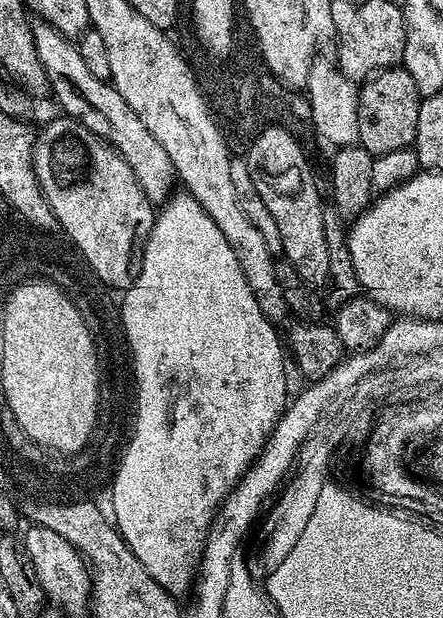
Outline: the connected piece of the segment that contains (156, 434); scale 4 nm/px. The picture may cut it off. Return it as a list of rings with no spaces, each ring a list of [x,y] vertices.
[[[180,191],[175,195],[169,196],[168,200],[163,202],[162,208],[156,213],[156,221],[152,224],[152,230],[148,236],[148,241],[144,244],[144,258],[142,259],[142,267],[140,273],[136,276],[136,282],[123,294],[124,302],[119,302],[120,323],[123,330],[123,336],[126,338],[127,348],[132,348],[130,355],[130,365],[140,365],[140,421],[136,425],[136,437],[132,442],[132,446],[126,451],[126,459],[124,461],[124,469],[118,471],[118,477],[110,483],[112,489],[112,509],[111,516],[114,518],[116,529],[122,535],[122,539],[130,547],[130,551],[134,551],[134,555],[138,555],[138,563],[142,563],[142,567],[146,567],[146,571],[150,571],[150,575],[154,575],[154,579],[162,586],[164,590],[171,593],[173,597],[183,598],[184,592],[191,590],[194,585],[194,578],[198,573],[198,565],[200,558],[204,555],[204,547],[208,539],[208,530],[214,524],[213,514],[217,512],[216,508],[227,499],[240,484],[245,473],[251,469],[252,464],[256,462],[257,457],[264,451],[265,445],[268,444],[268,437],[275,430],[275,425],[284,414],[284,410],[290,404],[290,393],[288,395],[288,373],[284,370],[284,353],[286,357],[286,349],[282,344],[282,337],[276,334],[277,326],[268,320],[268,316],[262,311],[262,307],[258,307],[258,299],[254,299],[254,291],[250,291],[250,283],[246,283],[246,275],[242,275],[242,267],[238,267],[238,255],[234,255],[234,247],[230,247],[230,243],[226,243],[226,235],[222,235],[222,231],[218,231],[218,227],[214,223],[214,219],[210,219],[210,215],[204,213],[204,208],[187,191]]]

